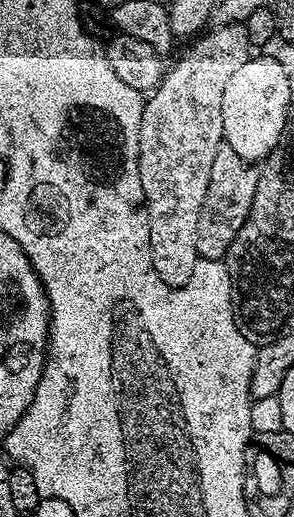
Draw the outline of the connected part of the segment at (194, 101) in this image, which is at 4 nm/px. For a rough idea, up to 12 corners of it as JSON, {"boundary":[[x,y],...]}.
{"boundary":[[210,27],[139,126],[153,269],[184,288],[223,147],[223,92],[251,58]]}

